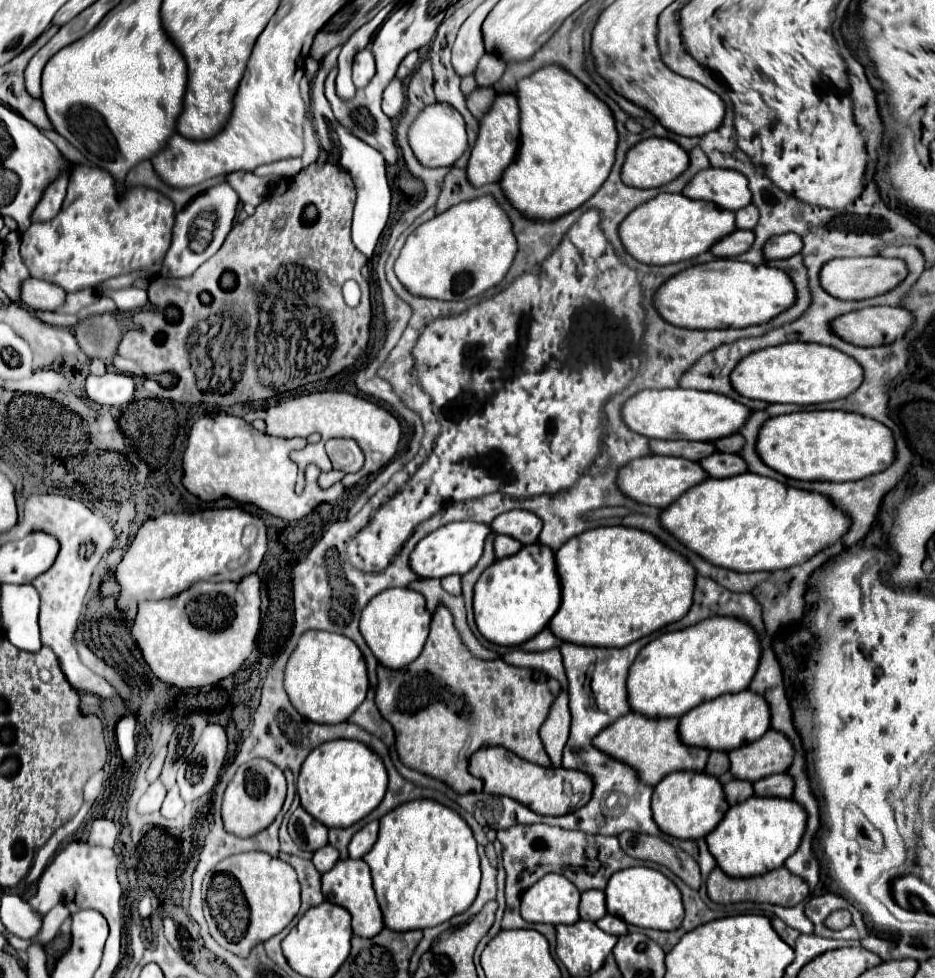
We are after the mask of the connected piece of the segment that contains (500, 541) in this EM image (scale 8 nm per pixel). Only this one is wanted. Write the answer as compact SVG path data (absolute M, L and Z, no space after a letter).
M496 536L496 540L494 540L494 554L496 554L496 560L516 554L520 548L522 548L522 544L516 544L516 540L512 540L510 536Z

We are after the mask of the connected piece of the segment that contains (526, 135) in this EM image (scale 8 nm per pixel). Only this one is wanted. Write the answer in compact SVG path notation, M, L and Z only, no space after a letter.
M540 68L540 72L534 72L532 76L520 80L520 88L516 96L518 96L520 116L522 116L520 120L522 144L516 160L504 170L500 188L506 200L518 212L522 212L522 216L532 220L552 222L580 208L584 200L590 200L604 184L614 164L618 132L610 108L602 100L598 100L580 80L564 72L564 68Z

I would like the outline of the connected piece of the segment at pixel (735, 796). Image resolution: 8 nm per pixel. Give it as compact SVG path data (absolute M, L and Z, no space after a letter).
M732 780L724 786L724 798L730 806L740 804L750 796L752 796L752 784L748 784L746 780Z

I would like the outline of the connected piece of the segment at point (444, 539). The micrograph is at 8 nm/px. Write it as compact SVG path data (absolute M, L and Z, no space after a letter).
M452 522L444 528L438 528L436 532L422 538L416 548L410 554L410 570L418 578L444 578L450 574L466 574L470 572L476 562L482 556L484 550L484 538L490 534L490 528L486 524L476 522Z

